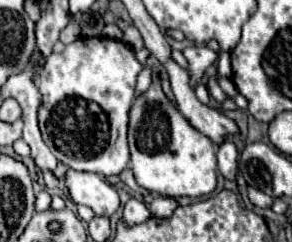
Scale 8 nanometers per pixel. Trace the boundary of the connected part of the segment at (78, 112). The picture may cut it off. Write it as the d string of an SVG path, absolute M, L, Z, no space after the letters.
M93 37L93 39L77 39L65 47L63 53L51 53L47 57L45 69L39 79L39 129L45 145L51 153L75 171L91 171L105 177L119 175L129 165L129 149L127 149L127 121L129 121L129 105L135 97L137 75L143 65L135 59L135 53L129 45L109 39L109 37Z

